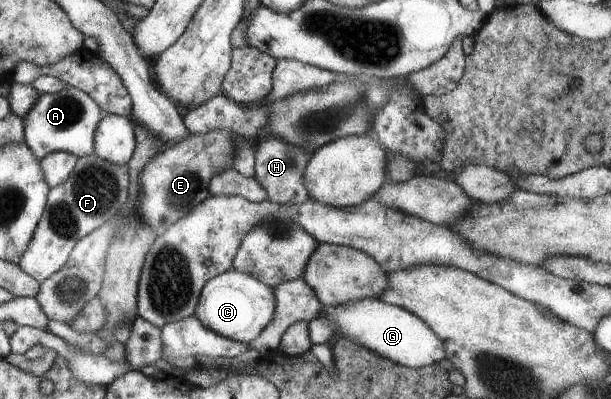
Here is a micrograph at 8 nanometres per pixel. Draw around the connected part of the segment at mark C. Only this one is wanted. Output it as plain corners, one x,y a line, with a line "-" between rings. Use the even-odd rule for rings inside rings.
231,267
203,284
192,315
201,326
206,326
216,335
243,344
257,345
263,327
271,322
275,310
273,290
260,280
255,280
254,276
247,276

